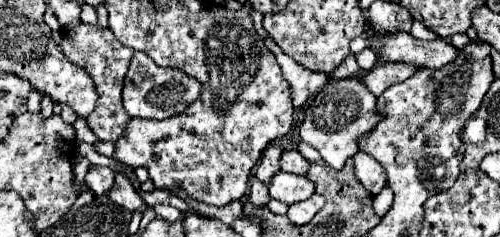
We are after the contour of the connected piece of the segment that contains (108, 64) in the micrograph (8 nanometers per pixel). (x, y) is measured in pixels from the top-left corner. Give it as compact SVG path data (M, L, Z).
M78 24L72 32L66 32L62 38L62 52L64 56L90 72L94 86L96 86L96 94L98 94L98 102L94 112L86 118L90 130L104 142L116 142L120 138L120 134L124 132L126 124L130 122L130 116L126 114L124 106L122 106L122 80L128 72L130 66L130 58L134 54L132 48L120 44L116 40L116 36L112 36L112 32L108 28L98 28L98 26L90 26L90 24Z

